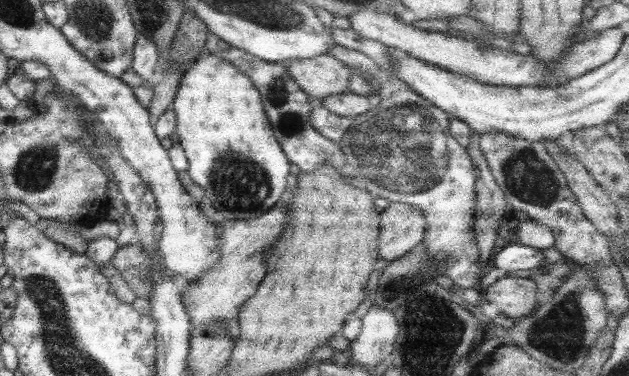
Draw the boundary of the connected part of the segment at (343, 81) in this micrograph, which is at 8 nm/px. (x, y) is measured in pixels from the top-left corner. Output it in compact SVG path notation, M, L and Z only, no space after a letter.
M329 54L288 61L285 68L308 97L315 99L347 92L353 73L349 66Z

